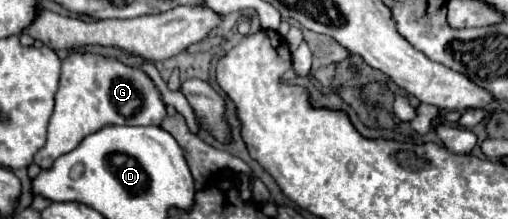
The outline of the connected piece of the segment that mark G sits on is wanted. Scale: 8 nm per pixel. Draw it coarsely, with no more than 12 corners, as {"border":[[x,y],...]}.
{"border":[[71,51],[61,61],[47,169],[105,125],[159,125],[145,71]]}

